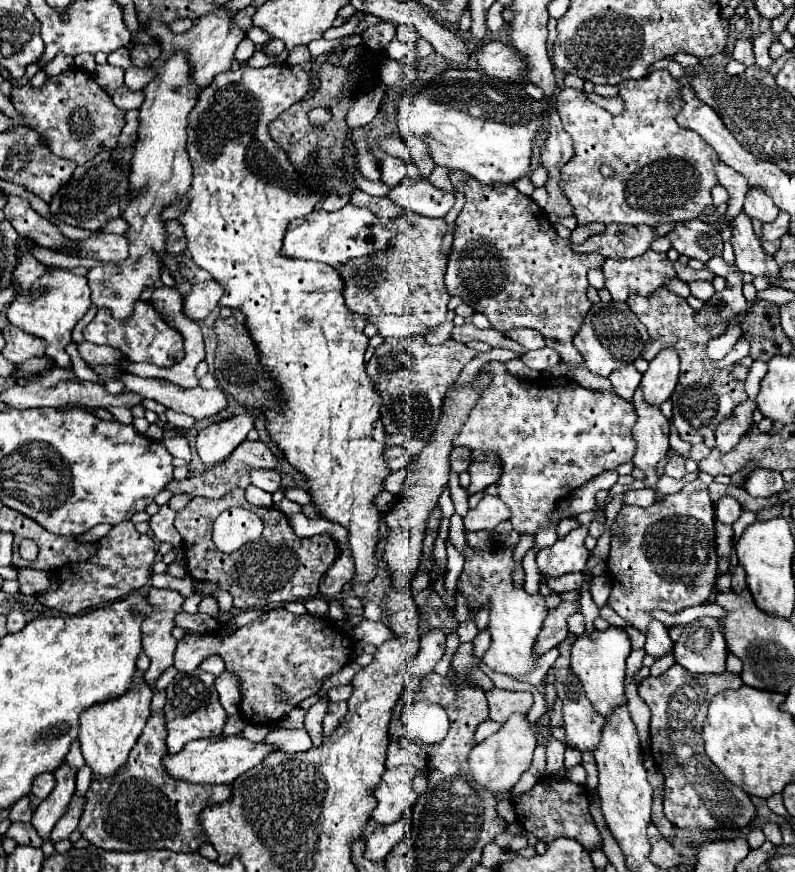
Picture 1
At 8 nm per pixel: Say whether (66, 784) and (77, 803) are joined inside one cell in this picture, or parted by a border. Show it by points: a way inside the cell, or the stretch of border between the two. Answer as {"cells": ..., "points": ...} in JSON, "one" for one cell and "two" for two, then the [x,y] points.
{"cells":"two","points":[[50,840],[50,834],[52,833],[54,826],[56,826],[58,820],[62,818],[62,816],[68,811],[72,796],[75,795]]}

